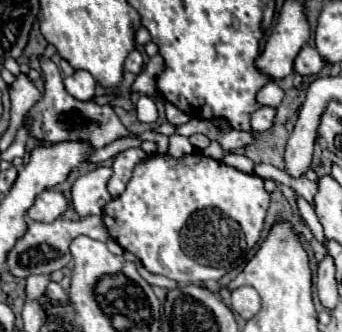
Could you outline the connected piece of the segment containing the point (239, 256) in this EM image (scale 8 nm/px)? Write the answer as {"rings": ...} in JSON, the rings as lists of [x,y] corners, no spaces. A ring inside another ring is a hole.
{"rings":[[[156,153],[134,167],[124,193],[106,203],[102,219],[108,235],[124,247],[124,251],[140,257],[150,273],[182,283],[202,283],[218,281],[244,263],[246,253],[260,239],[268,203],[270,195],[266,193],[262,179],[256,175],[242,173],[222,161],[204,157],[202,153],[184,155],[180,159]]]}

